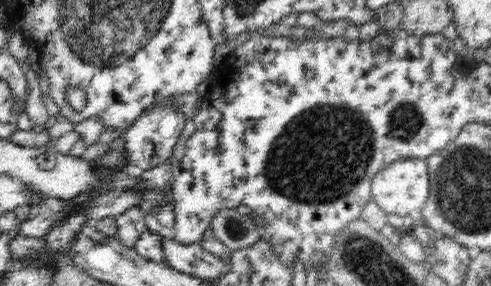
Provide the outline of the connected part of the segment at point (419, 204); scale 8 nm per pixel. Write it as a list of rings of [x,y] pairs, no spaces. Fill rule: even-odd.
[[[406,158],[392,162],[371,179],[370,192],[372,199],[387,218],[391,218],[400,225],[405,224],[406,221],[419,215],[430,195],[427,160]]]

